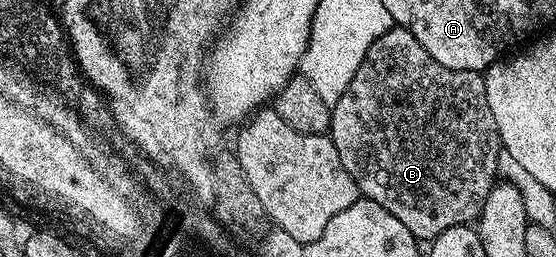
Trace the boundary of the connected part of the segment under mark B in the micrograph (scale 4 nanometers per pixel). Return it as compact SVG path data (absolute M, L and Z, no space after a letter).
M396 25L390 27L387 33L383 33L383 37L376 39L371 49L367 49L367 57L363 57L359 69L355 69L351 85L347 85L344 93L337 97L337 102L332 104L327 134L339 152L339 161L343 161L343 169L351 173L358 192L364 198L375 201L375 205L383 205L387 213L399 217L399 221L403 221L403 225L411 229L411 233L418 241L431 241L439 237L443 229L466 226L480 220L481 210L487 201L487 193L491 193L493 184L498 178L497 162L503 150L499 129L495 125L495 113L491 113L491 105L487 105L484 74L479 71L447 69L447 65L439 65L439 61L435 61L435 57L431 57L431 53L427 53L427 49L419 45L419 41L415 41L412 33Z

